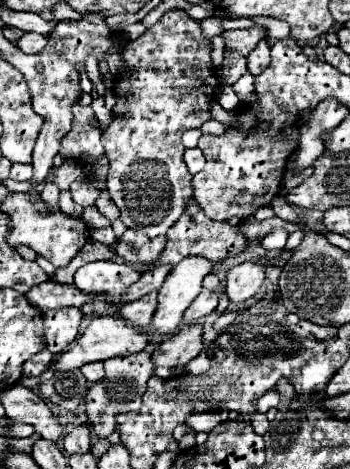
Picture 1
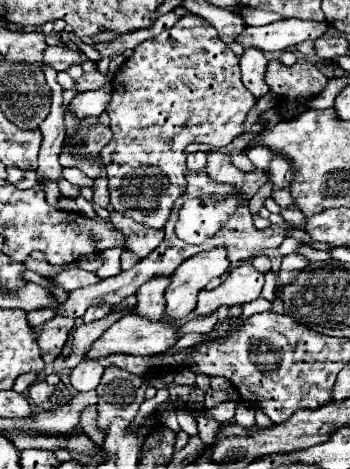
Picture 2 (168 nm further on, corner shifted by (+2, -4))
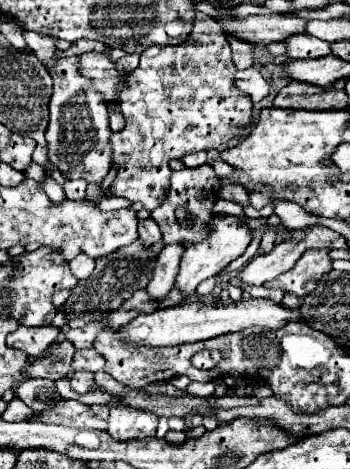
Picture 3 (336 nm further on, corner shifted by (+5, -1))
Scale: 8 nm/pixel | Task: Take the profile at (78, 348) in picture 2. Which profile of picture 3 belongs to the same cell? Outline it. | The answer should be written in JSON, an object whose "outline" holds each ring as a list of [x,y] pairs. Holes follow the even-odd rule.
{"outline":[[[62,341],[58,347],[50,349],[50,353],[44,353],[40,359],[30,363],[26,373],[30,377],[46,377],[56,381],[70,373],[74,353],[76,353],[76,347],[70,341]]]}

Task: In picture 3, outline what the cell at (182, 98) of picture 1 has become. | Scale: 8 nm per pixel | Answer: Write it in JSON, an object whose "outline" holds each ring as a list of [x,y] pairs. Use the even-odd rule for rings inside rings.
{"outline":[[[196,13],[192,35],[186,39],[186,43],[146,47],[140,55],[140,65],[126,77],[126,85],[118,93],[118,105],[124,113],[126,125],[122,131],[112,133],[110,137],[112,163],[118,167],[110,193],[154,211],[168,195],[172,175],[168,163],[172,159],[180,159],[190,151],[218,149],[232,145],[234,141],[240,143],[252,125],[252,99],[234,87],[234,71],[238,69],[232,61],[228,37],[222,33],[220,25],[204,13]]]}

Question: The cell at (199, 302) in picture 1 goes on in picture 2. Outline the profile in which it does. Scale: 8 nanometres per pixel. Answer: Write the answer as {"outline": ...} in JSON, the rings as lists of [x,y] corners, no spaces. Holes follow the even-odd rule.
{"outline":[[[251,262],[241,264],[239,268],[229,272],[227,280],[221,286],[209,292],[203,290],[199,294],[195,314],[207,316],[215,312],[219,306],[235,306],[235,304],[245,304],[259,298],[263,288],[263,278],[265,276],[259,270],[255,270]]]}

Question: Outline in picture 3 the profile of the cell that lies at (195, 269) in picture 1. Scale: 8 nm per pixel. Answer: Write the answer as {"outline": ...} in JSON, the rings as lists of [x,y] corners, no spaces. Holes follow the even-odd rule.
{"outline":[[[230,215],[216,217],[212,221],[212,233],[210,233],[210,237],[206,241],[192,243],[192,245],[186,247],[186,251],[182,255],[182,261],[180,261],[180,271],[176,275],[176,287],[184,295],[194,295],[196,293],[196,287],[204,279],[218,275],[230,261],[234,261],[236,257],[240,257],[246,251],[246,247],[250,245],[250,239],[252,239],[250,237],[250,229],[240,219],[230,217]]]}

